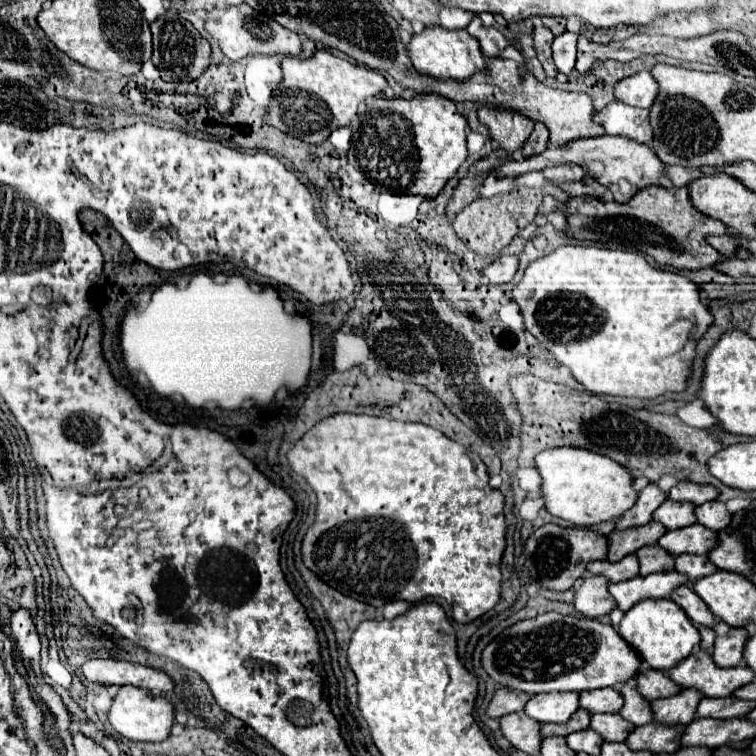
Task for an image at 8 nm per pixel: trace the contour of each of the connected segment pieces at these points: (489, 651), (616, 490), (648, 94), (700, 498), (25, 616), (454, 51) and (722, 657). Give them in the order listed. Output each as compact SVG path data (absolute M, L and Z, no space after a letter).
M544 613L504 629L484 649L482 667L496 683L512 687L516 691L530 693L530 695L550 693L550 691L580 693L586 689L602 689L602 687L614 687L618 683L626 683L628 679L632 679L632 675L638 673L640 657L636 655L636 649L632 649L610 623L600 623L598 619L570 617L560 613Z
M556 447L556 449L546 449L536 455L536 467L542 475L542 493L546 499L546 509L550 515L566 519L574 525L588 527L604 521L614 521L622 517L638 499L638 491L634 491L632 483L634 477L626 467L620 467L620 463L608 459L606 455L582 449L582 447Z
M640 71L632 77L624 77L614 87L614 97L618 101L640 109L648 109L656 99L656 93L658 93L658 85L648 71Z
M680 481L668 493L668 499L672 499L672 501L690 501L694 505L714 501L716 497L718 497L718 493L712 485L698 485L698 483L688 483L688 481Z
M18 609L12 615L10 627L12 627L12 637L20 649L22 661L38 663L40 661L40 639L38 639L38 631L36 631L30 611Z
M426 27L422 33L412 35L408 47L408 57L414 65L416 71L436 77L436 79L468 79L470 75L474 75L476 71L482 71L486 67L484 63L484 55L480 51L478 41L466 31L466 29L444 29L444 27Z
M744 627L730 629L724 637L716 637L714 643L714 661L718 667L736 667L742 663L744 645L748 639L748 631Z

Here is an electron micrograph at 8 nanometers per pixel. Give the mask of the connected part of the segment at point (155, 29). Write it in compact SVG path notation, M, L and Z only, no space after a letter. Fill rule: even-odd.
M166 13L164 17L156 19L150 25L150 31L152 31L152 39L154 39L152 63L156 65L156 69L160 71L160 77L164 81L190 83L190 81L198 79L210 65L210 43L192 27L190 21L182 19L180 15L172 17L172 13ZM168 19L172 19L172 21L168 21Z

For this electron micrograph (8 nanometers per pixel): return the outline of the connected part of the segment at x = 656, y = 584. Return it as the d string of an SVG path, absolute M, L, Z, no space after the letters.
M670 571L670 573L652 573L648 577L634 577L628 579L624 583L612 583L610 585L610 593L616 599L618 607L622 611L628 611L632 605L640 603L646 597L670 597L670 593L680 587L686 585L688 577L680 575L678 571Z

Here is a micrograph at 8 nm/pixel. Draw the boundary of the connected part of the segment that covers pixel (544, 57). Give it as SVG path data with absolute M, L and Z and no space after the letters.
M538 25L534 29L534 49L536 49L538 59L544 65L544 71L548 77L556 77L556 73L558 73L558 69L552 61L552 41L554 41L554 35L548 27Z

